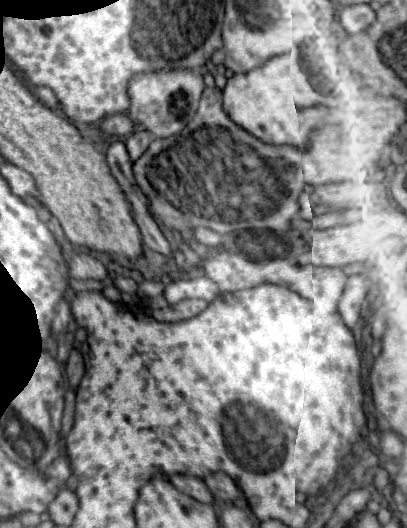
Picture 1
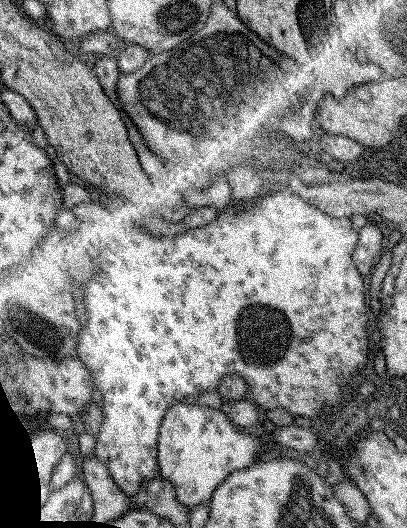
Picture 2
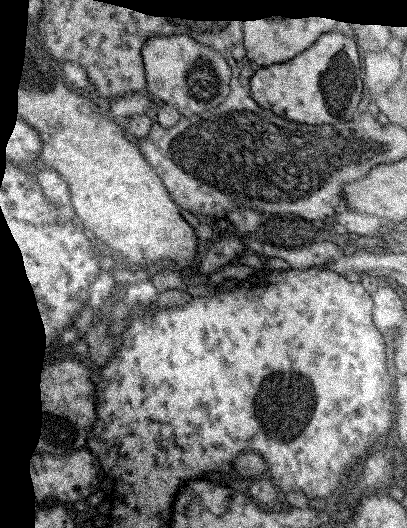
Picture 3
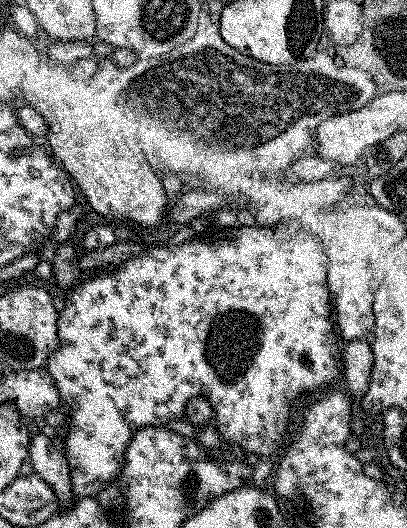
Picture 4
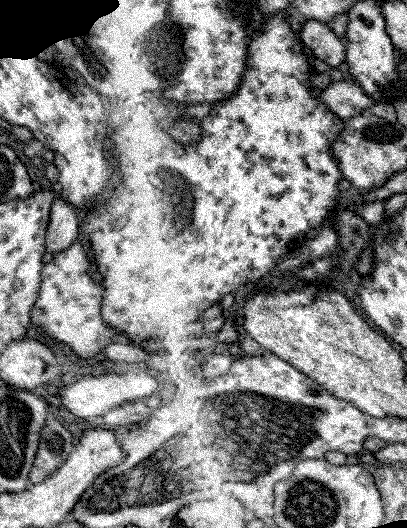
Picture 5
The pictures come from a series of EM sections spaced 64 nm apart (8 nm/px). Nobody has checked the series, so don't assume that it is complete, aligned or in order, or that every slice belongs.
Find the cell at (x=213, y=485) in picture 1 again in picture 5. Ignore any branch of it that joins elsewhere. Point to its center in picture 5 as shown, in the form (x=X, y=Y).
(x=184, y=130)

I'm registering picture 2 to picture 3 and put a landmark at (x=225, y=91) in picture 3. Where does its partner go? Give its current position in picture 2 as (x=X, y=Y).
(x=208, y=13)

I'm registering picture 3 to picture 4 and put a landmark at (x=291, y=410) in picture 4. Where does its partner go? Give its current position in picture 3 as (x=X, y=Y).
(x=346, y=461)

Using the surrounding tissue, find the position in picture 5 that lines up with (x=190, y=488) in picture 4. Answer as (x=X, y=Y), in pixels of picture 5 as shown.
(x=167, y=56)

